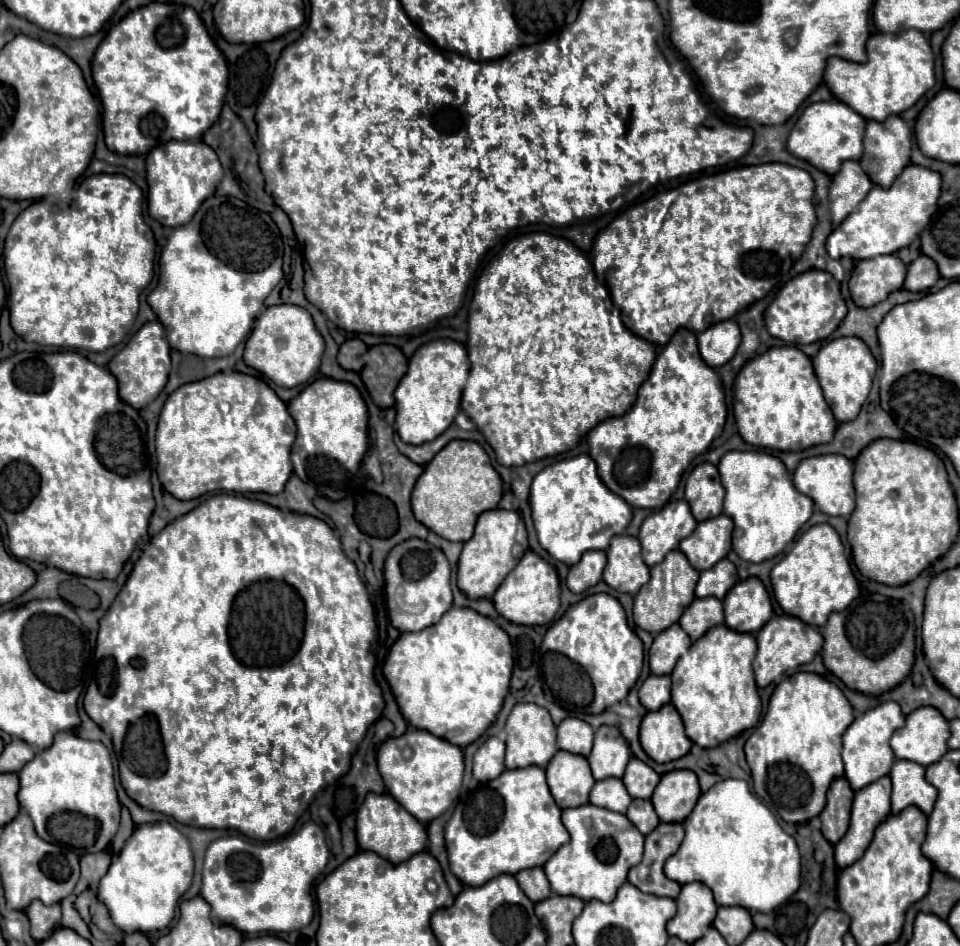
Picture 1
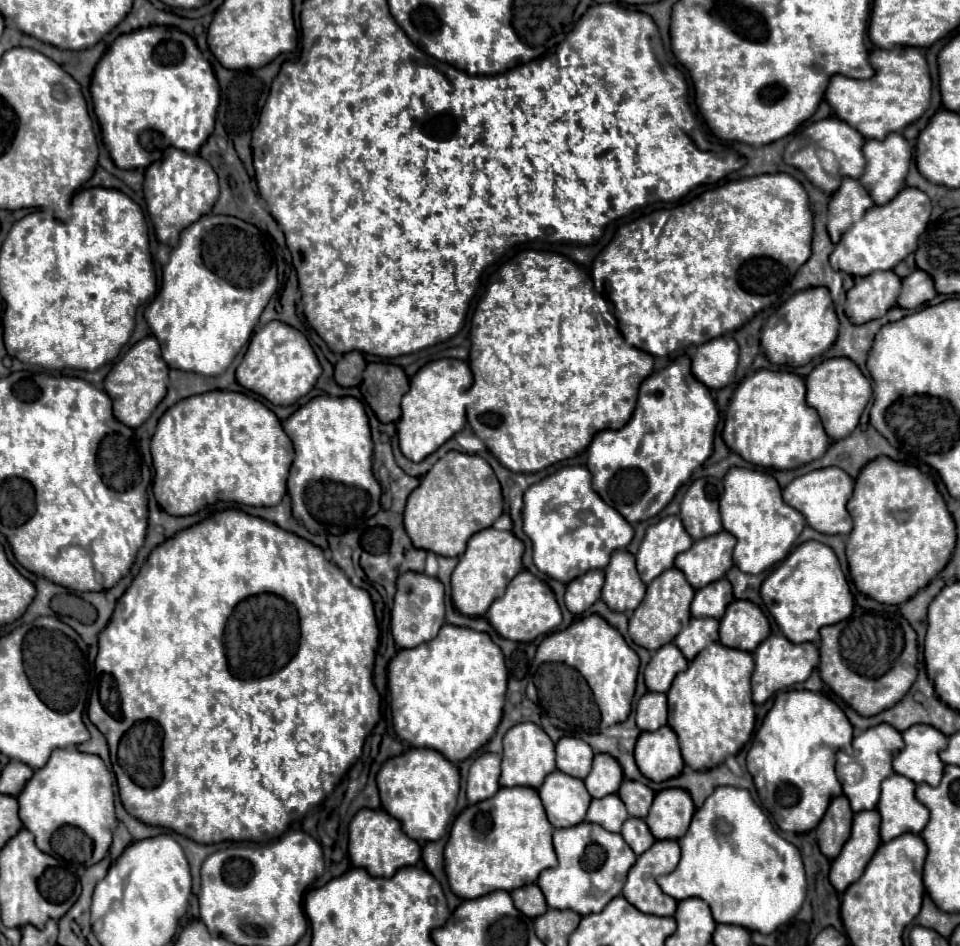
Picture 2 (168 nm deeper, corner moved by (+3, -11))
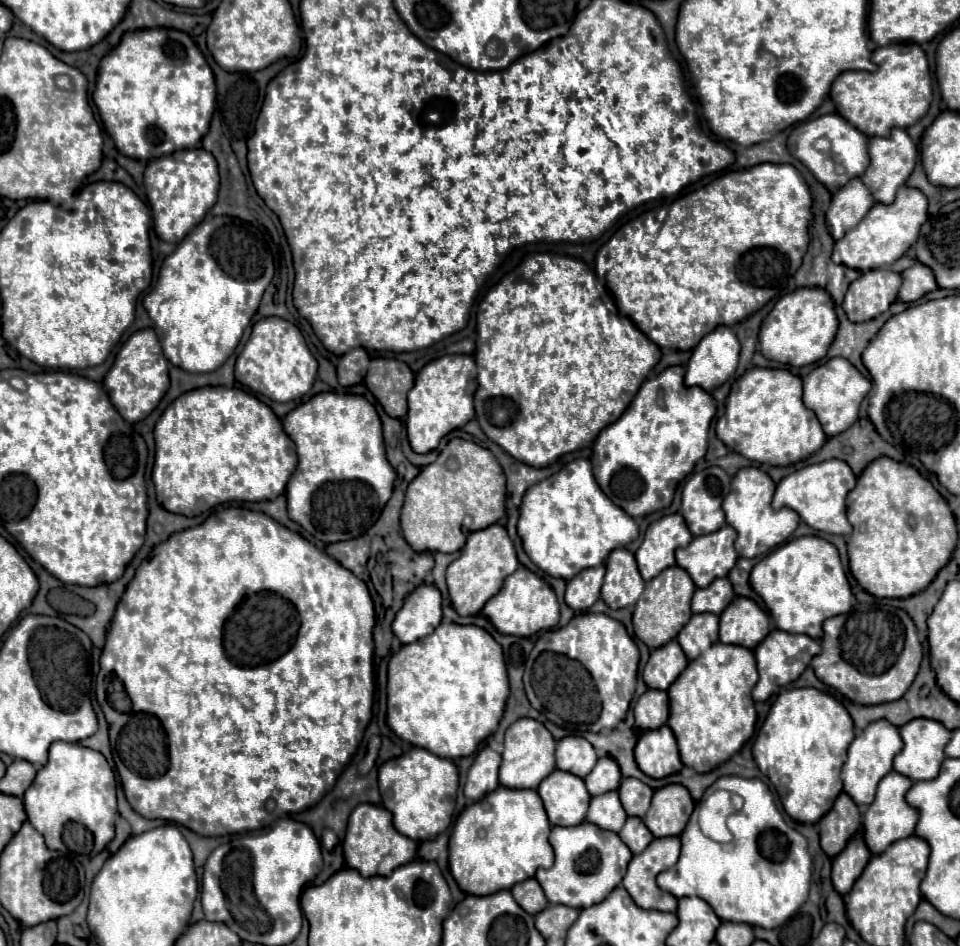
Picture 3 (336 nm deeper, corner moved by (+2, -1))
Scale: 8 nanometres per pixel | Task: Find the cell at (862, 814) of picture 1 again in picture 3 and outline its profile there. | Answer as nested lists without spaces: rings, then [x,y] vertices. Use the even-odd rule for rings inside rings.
[[[856,833],[846,849],[832,859],[832,885],[840,895],[846,895],[852,889],[856,877],[864,871],[864,865],[870,861],[870,851],[862,839],[862,833]]]

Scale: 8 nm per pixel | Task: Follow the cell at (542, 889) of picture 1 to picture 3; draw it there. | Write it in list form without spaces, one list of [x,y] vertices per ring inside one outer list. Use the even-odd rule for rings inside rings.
[[[528,879],[528,881],[516,883],[510,889],[510,893],[516,897],[516,903],[522,909],[528,909],[528,913],[532,913],[532,915],[536,915],[536,913],[540,913],[542,909],[548,907],[544,891],[540,889],[540,883],[536,879]]]

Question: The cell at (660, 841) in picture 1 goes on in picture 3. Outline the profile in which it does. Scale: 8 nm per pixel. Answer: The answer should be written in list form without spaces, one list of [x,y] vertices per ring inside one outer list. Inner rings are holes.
[[[664,837],[664,839],[654,839],[640,855],[634,855],[630,865],[628,865],[628,873],[622,881],[624,889],[630,893],[630,897],[634,899],[634,903],[642,909],[656,909],[656,911],[668,911],[668,913],[674,913],[676,911],[676,905],[678,901],[662,891],[658,885],[656,885],[656,875],[662,873],[662,871],[670,871],[674,869],[676,861],[680,857],[680,839],[678,837]]]

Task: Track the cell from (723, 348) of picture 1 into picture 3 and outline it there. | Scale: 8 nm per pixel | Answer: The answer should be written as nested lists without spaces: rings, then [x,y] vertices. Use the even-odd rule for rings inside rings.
[[[716,327],[692,351],[686,365],[684,385],[702,387],[712,393],[728,381],[738,365],[740,343],[730,327]]]

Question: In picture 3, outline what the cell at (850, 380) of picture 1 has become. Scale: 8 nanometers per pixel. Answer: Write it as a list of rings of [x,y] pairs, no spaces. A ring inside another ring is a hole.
[[[834,357],[828,363],[816,367],[804,377],[804,405],[812,409],[828,437],[834,437],[842,431],[846,431],[856,419],[862,399],[868,395],[872,383],[854,367],[850,361],[842,357]]]

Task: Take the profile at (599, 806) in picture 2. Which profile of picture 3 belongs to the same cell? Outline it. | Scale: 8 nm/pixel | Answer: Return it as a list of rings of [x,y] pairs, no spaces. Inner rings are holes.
[[[616,791],[592,797],[590,809],[586,815],[588,823],[594,823],[596,827],[600,827],[604,831],[618,833],[626,819],[628,819],[628,815],[624,813],[624,807],[620,805],[620,797]]]

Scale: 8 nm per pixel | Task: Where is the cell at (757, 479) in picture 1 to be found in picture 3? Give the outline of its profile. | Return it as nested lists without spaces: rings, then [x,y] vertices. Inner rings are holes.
[[[746,467],[740,469],[736,473],[736,477],[732,479],[732,489],[728,493],[728,497],[724,499],[724,513],[726,513],[726,523],[732,525],[738,533],[736,539],[736,553],[740,557],[758,557],[764,555],[768,551],[772,551],[774,547],[778,547],[780,543],[784,543],[794,529],[798,527],[798,513],[792,509],[772,509],[772,495],[774,495],[774,481],[756,467]]]

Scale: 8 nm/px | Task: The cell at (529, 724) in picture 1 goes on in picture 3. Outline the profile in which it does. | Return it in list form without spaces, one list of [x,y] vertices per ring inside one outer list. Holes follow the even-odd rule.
[[[518,719],[506,731],[500,765],[500,785],[508,789],[536,789],[536,785],[540,785],[540,781],[556,769],[554,751],[556,741],[542,723],[534,719]]]

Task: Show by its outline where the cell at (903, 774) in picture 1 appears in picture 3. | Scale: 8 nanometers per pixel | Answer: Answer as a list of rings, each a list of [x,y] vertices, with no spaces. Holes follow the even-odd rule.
[[[890,771],[878,783],[876,799],[868,807],[868,811],[864,813],[864,821],[862,821],[862,835],[864,835],[864,841],[866,841],[872,855],[884,853],[884,849],[888,849],[888,845],[892,845],[892,841],[900,841],[900,837],[914,835],[914,827],[916,827],[916,821],[918,821],[918,811],[914,807],[910,807],[904,799],[904,795],[910,787],[912,787],[912,781],[908,777],[896,773],[896,771]]]

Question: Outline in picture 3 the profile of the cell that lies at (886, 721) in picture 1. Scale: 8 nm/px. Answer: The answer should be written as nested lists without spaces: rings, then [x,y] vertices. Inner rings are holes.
[[[888,721],[870,723],[862,731],[862,735],[858,735],[852,741],[848,749],[848,761],[844,763],[840,777],[842,777],[843,791],[856,801],[856,805],[864,807],[874,801],[878,781],[892,771],[892,759],[896,757],[896,753],[900,753],[900,749],[902,749],[902,739],[898,735],[898,729]]]

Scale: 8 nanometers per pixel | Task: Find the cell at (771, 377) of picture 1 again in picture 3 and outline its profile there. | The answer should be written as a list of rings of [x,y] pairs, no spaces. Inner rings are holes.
[[[748,369],[730,389],[726,421],[716,429],[718,439],[732,451],[760,465],[786,467],[814,455],[826,441],[816,415],[802,403],[802,381],[786,369]]]

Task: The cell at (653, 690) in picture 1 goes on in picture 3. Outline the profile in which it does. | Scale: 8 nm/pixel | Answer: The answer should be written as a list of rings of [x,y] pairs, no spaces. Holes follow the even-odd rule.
[[[648,689],[634,707],[636,727],[642,731],[658,729],[668,721],[668,695],[666,691]]]

